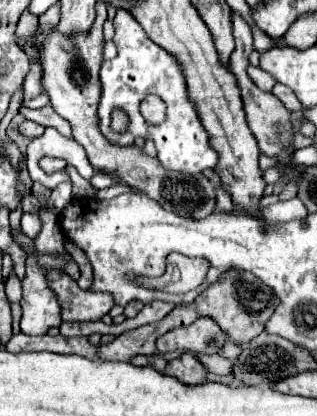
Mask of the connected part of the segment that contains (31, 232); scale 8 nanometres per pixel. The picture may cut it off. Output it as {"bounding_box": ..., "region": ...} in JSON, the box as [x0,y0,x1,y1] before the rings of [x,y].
{"bounding_box":[22,214,42,238],"region":[[[22,214],[26,216],[26,222],[24,222],[24,234],[28,238],[36,238],[40,234],[40,228],[42,228],[42,220],[38,214]]]}

